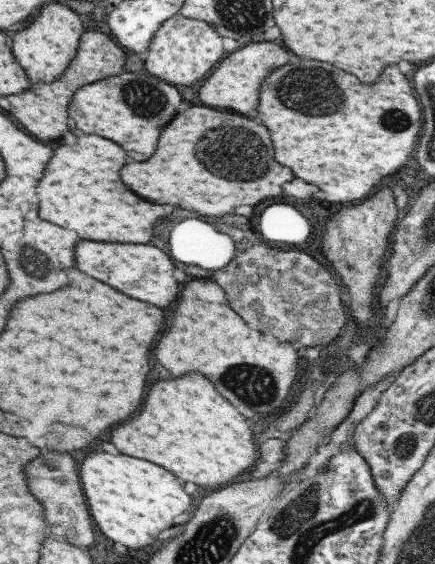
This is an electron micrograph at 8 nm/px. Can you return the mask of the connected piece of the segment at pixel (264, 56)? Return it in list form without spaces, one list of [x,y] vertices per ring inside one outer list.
[[[264,41],[244,44],[238,51],[227,53],[224,59],[216,65],[212,75],[208,75],[208,78],[198,85],[196,88],[198,99],[210,108],[252,117],[254,109],[258,107],[258,95],[260,95],[260,85],[264,77],[268,77],[276,67],[282,67],[292,61],[292,57],[296,55],[290,51],[284,51],[276,43]]]

